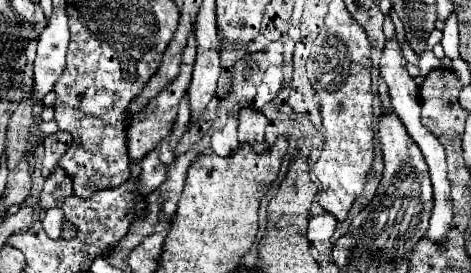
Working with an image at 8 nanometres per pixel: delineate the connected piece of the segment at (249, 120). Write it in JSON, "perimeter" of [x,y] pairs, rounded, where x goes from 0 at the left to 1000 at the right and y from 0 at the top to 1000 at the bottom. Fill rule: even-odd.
{"perimeter":[[[533,381],[512,388],[512,403],[507,403],[507,520],[529,520],[541,542],[541,557],[558,557],[558,542],[567,542],[563,462],[567,462],[567,432],[554,403],[541,403]]]}

